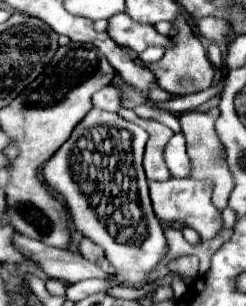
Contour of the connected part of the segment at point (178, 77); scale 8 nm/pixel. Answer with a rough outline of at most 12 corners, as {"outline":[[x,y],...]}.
{"outline":[[185,18],[173,46],[147,64],[173,96],[211,86],[213,66]]}

